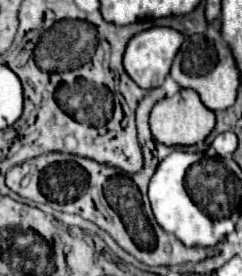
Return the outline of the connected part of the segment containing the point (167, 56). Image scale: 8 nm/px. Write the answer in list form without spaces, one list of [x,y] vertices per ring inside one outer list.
[[[158,26],[158,28],[144,30],[144,32],[136,34],[128,42],[128,48],[126,48],[126,54],[124,54],[124,68],[126,68],[128,76],[140,88],[146,88],[146,90],[148,88],[158,88],[158,86],[162,86],[164,78],[168,76],[170,66],[172,66],[172,60],[174,60],[176,52],[180,50],[180,46],[182,46],[182,34],[176,32],[174,28]]]

